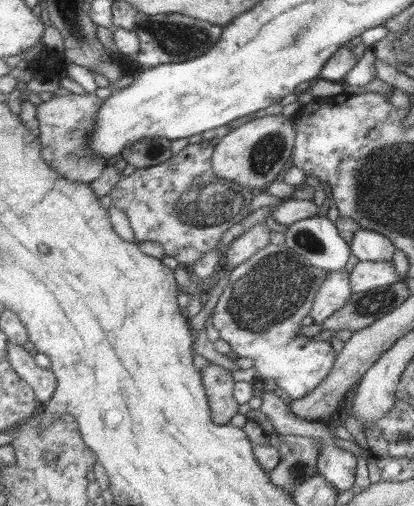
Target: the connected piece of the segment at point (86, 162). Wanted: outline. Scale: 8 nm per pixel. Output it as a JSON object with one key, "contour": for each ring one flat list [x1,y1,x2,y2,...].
{"contour":[[67,93,62,96,52,95,49,100,35,106,41,157,66,180,89,183,98,178,105,167,106,161,93,157,89,151,89,136,102,103,103,100,96,95]]}

